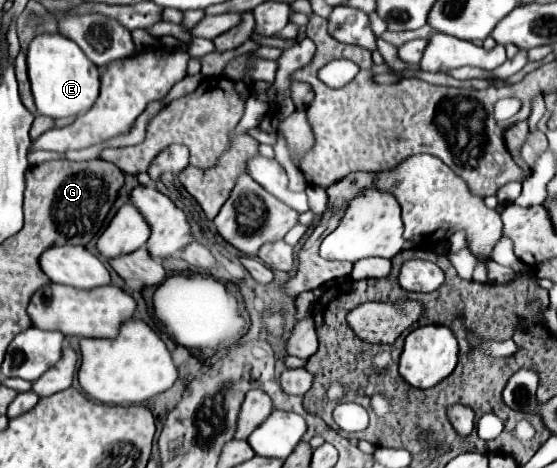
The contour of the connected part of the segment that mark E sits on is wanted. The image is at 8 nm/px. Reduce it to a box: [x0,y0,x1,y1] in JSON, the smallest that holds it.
[27,34,99,118]

